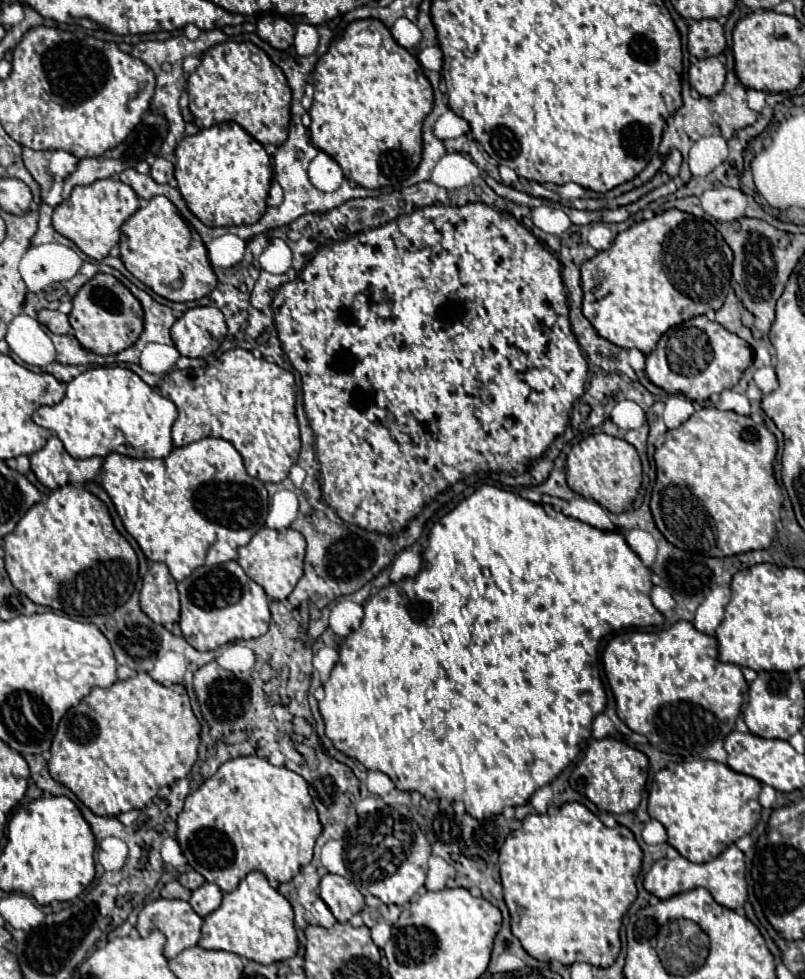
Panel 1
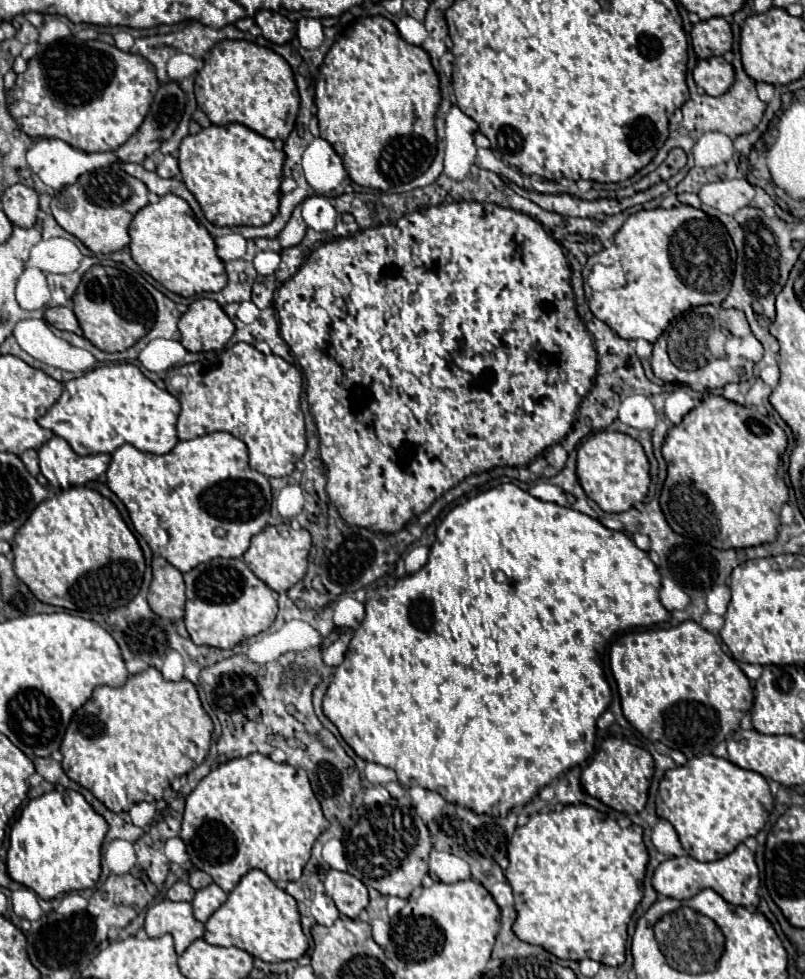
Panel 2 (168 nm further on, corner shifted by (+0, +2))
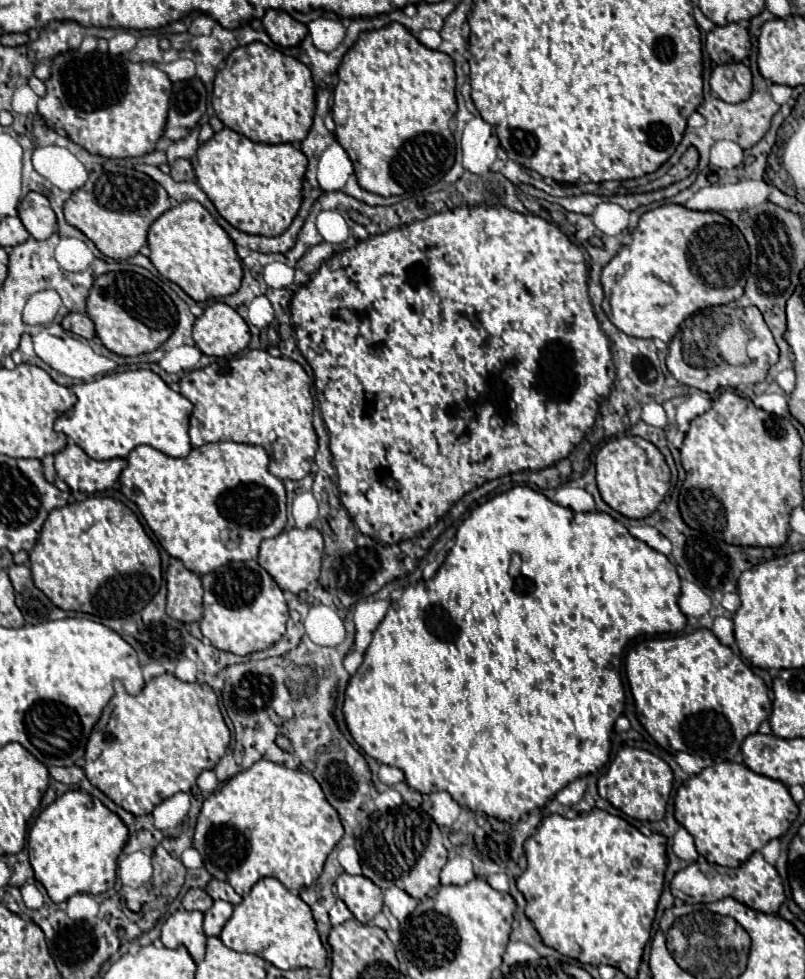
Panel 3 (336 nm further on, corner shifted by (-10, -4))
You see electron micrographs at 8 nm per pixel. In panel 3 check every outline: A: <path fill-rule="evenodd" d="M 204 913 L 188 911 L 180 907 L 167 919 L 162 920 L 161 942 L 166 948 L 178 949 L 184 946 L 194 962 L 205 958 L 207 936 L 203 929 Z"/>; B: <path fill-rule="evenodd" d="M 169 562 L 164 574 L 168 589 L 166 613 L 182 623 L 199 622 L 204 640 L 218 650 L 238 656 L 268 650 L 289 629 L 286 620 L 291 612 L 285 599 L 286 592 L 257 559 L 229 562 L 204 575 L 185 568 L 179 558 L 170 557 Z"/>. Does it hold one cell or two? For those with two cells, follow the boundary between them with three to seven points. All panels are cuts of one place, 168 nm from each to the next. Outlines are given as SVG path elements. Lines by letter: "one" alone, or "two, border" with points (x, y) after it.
A: one
B: two, border (201, 575), (203, 593), (202, 613), (199, 621)

